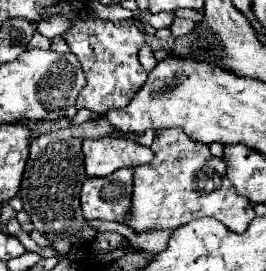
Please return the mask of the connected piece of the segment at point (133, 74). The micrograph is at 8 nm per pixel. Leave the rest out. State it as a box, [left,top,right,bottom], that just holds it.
[64,16,146,120]

